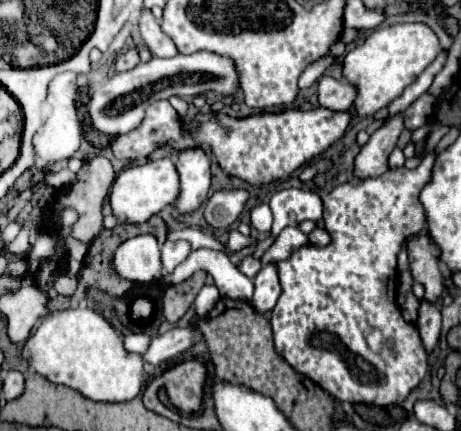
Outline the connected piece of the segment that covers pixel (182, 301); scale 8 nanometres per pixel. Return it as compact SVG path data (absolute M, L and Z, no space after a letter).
M198 271L190 279L186 279L184 283L168 287L164 293L164 303L162 303L162 313L164 313L166 321L176 323L178 319L182 319L184 313L194 303L196 295L204 283L206 283L206 273Z

